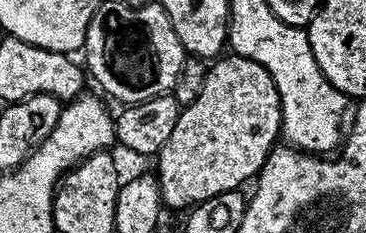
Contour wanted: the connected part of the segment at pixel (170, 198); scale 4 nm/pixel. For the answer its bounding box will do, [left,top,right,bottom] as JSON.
[158,52,282,211]

